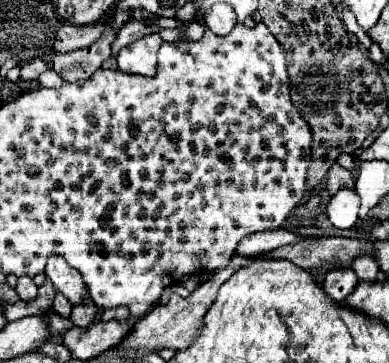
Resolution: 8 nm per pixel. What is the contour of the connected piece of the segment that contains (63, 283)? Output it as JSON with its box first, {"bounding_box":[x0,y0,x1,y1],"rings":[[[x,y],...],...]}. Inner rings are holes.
{"bounding_box":[46,254,88,304],"rings":[[[54,254],[48,258],[46,276],[52,280],[56,290],[60,290],[66,298],[70,298],[72,304],[82,302],[82,296],[88,292],[80,274],[62,256]]]}

